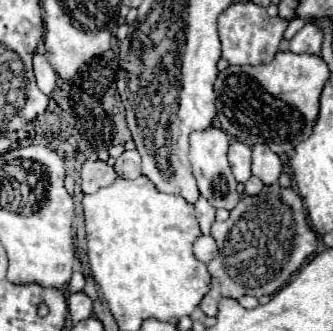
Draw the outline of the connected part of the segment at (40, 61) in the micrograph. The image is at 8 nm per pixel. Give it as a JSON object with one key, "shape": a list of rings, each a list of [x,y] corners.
{"shape":[[[34,54],[34,74],[36,84],[44,94],[50,94],[56,88],[56,72],[44,54]]]}

